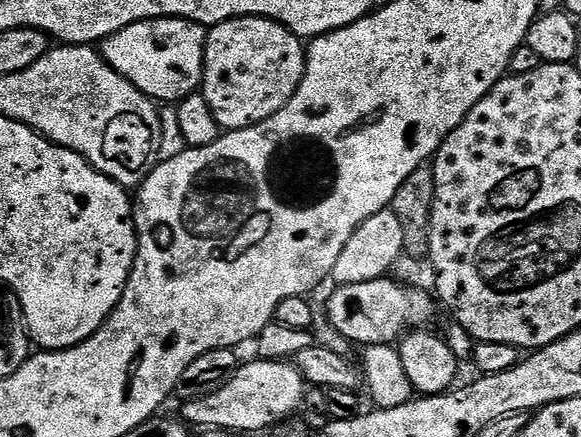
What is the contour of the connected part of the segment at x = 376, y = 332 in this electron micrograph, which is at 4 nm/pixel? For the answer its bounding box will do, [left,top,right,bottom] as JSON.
[326,279,437,346]

